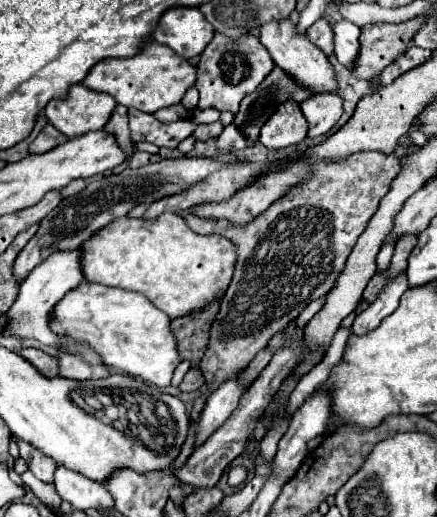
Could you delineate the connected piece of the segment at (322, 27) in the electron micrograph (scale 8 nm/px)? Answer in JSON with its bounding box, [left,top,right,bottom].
[308,17,334,55]

